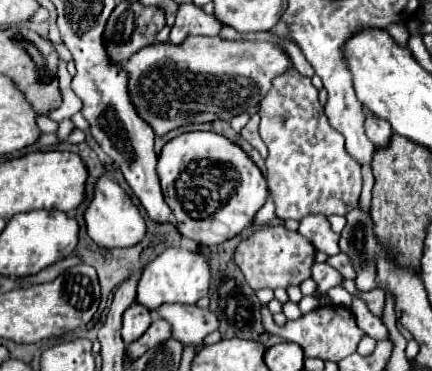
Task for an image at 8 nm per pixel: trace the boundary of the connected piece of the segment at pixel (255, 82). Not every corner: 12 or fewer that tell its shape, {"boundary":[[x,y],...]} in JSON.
{"boundary":[[190,36],[122,66],[156,136],[230,120],[294,68],[274,42]]}

